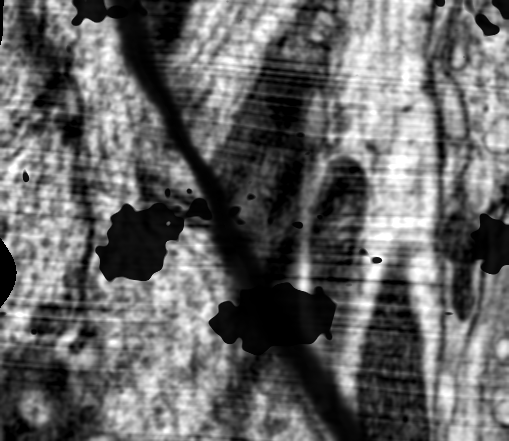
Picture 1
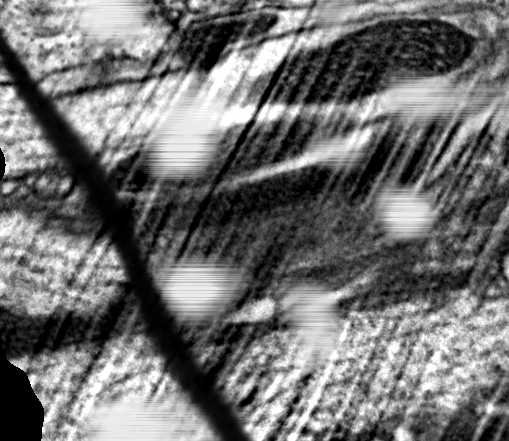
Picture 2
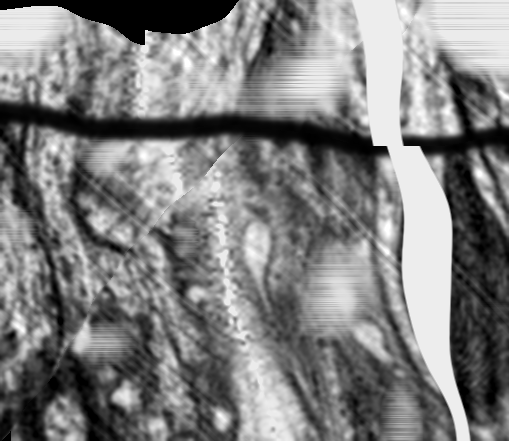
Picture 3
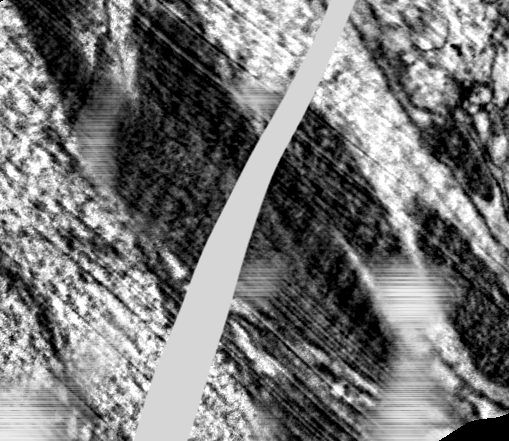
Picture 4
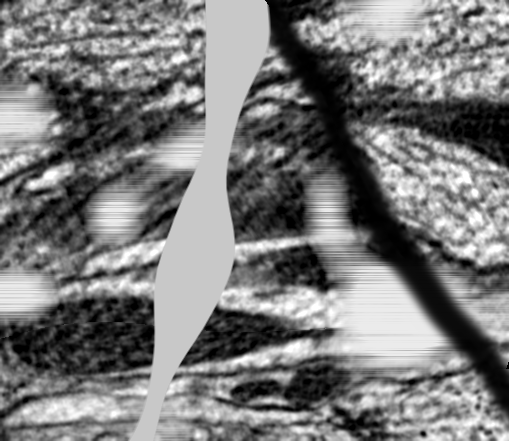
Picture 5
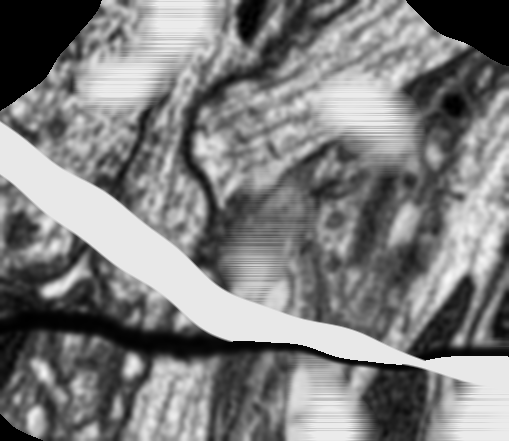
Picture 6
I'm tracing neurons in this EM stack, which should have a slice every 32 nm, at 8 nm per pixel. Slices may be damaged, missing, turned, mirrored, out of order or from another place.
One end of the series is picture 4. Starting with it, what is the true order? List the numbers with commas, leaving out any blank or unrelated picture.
4, 2, 1, 5, 3, 6

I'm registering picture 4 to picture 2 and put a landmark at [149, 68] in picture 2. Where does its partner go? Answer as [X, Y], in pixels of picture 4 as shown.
[405, 94]

